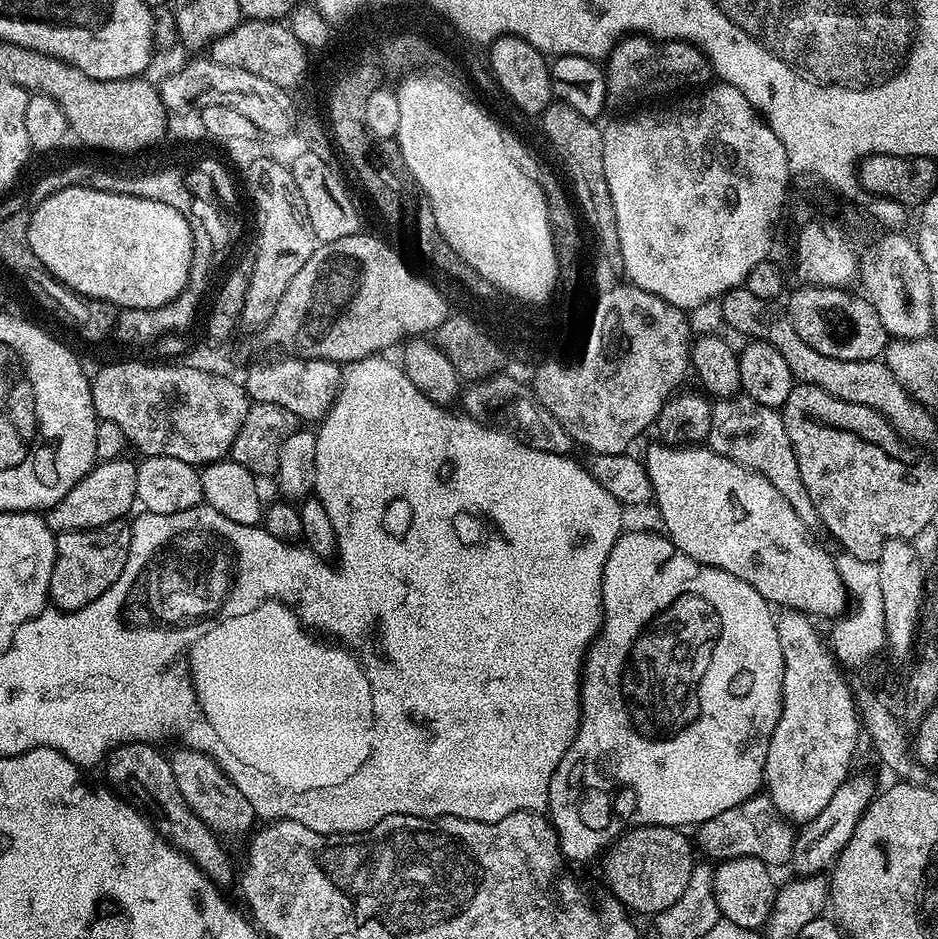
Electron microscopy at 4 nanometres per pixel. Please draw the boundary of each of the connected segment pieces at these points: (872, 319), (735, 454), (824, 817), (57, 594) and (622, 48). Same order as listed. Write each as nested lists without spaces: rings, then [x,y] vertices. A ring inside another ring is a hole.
[[[800,286],[797,289],[792,297],[787,297],[786,311],[798,334],[802,334],[802,342],[814,346],[826,358],[846,362],[875,360],[885,355],[890,337],[871,300],[863,295],[855,296],[855,291],[846,288]]]
[[[747,398],[720,400],[712,410],[712,430],[707,441],[713,452],[725,456],[758,474],[762,474],[794,506],[794,514],[802,518],[809,526],[819,525],[820,515],[802,482],[802,470],[799,469],[800,458],[794,436],[788,433],[781,413],[774,408],[767,408]]]
[[[849,775],[844,784],[838,786],[838,790],[834,790],[834,798],[830,798],[830,806],[826,806],[822,814],[818,814],[799,829],[790,861],[791,867],[796,867],[795,871],[799,875],[814,876],[831,869],[846,842],[850,842],[854,826],[858,826],[862,814],[876,799],[878,787],[876,788],[875,782],[868,776],[856,775]]]
[[[127,519],[115,520],[94,530],[82,530],[71,538],[57,539],[56,565],[48,591],[51,603],[64,612],[73,612],[94,602],[94,598],[102,598],[102,594],[118,582],[118,575],[126,566],[131,541],[132,526]],[[104,540],[112,540],[112,548]]]
[[[639,34],[621,38],[608,53],[603,70],[609,101],[621,100],[624,104],[644,100],[647,96],[660,96],[663,92],[676,92],[679,88],[699,89],[714,76],[703,47],[687,44],[685,40],[653,40]]]

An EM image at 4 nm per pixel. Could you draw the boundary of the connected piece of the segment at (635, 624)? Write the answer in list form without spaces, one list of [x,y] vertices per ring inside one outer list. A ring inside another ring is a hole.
[[[631,530],[625,531],[618,538],[618,542],[614,542],[614,550],[610,550],[610,558],[606,558],[606,570],[604,571],[604,578],[602,580],[602,598],[604,599],[604,623],[600,625],[600,632],[596,635],[595,640],[592,642],[592,647],[588,650],[588,655],[584,657],[582,665],[582,679],[580,682],[580,729],[578,734],[574,738],[574,742],[570,746],[570,750],[566,750],[566,754],[562,758],[562,762],[558,762],[558,766],[554,770],[554,774],[550,778],[550,790],[548,791],[548,807],[546,809],[547,815],[552,821],[552,827],[556,830],[556,836],[560,839],[560,848],[564,852],[564,857],[567,861],[573,862],[577,860],[578,863],[584,864],[587,860],[592,860],[601,855],[602,849],[605,846],[611,845],[614,840],[614,836],[611,836],[608,832],[603,832],[603,828],[607,826],[608,819],[611,818],[612,812],[620,820],[625,820],[625,825],[639,826],[642,824],[657,824],[658,826],[666,826],[667,828],[683,829],[684,824],[692,824],[691,826],[699,826],[702,822],[706,822],[710,818],[714,818],[714,814],[722,814],[722,810],[730,810],[734,806],[738,806],[742,802],[746,802],[750,797],[757,795],[761,791],[764,784],[764,767],[766,766],[766,754],[768,753],[768,747],[770,746],[770,738],[774,734],[774,730],[778,726],[778,720],[780,718],[780,707],[782,706],[782,700],[784,694],[782,692],[782,682],[784,678],[784,663],[782,662],[782,646],[778,646],[778,630],[776,629],[776,616],[774,615],[773,605],[769,604],[767,600],[762,598],[762,594],[758,594],[758,590],[754,590],[754,586],[750,586],[746,582],[742,582],[742,578],[734,578],[734,574],[726,574],[726,570],[718,570],[717,568],[711,568],[705,564],[700,564],[694,558],[690,558],[686,554],[682,554],[682,550],[678,550],[674,546],[674,542],[668,539],[667,535],[656,532],[631,532]],[[690,598],[690,600],[698,600],[698,602],[704,602],[704,606],[710,606],[710,618],[714,618],[716,622],[716,628],[714,628],[714,634],[700,642],[700,646],[694,648],[694,656],[678,656],[676,652],[672,652],[672,646],[676,648],[680,644],[680,640],[672,640],[672,638],[660,638],[660,644],[656,642],[634,642],[634,638],[646,638],[646,634],[650,634],[656,624],[680,602]],[[588,788],[594,795],[600,799],[600,804],[592,804],[588,808]]]

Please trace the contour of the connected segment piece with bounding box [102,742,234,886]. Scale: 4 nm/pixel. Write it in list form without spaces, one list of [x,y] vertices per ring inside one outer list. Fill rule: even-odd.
[[[152,742],[122,744],[113,748],[102,765],[102,771],[108,775],[107,783],[116,795],[140,809],[172,841],[173,846],[188,855],[216,884],[227,886],[231,880],[233,883],[232,860],[220,845],[221,837],[202,822],[194,810],[190,810],[186,798],[182,798],[182,790],[178,790],[178,782],[174,782],[174,770],[170,770],[168,756],[156,748],[159,747]]]

